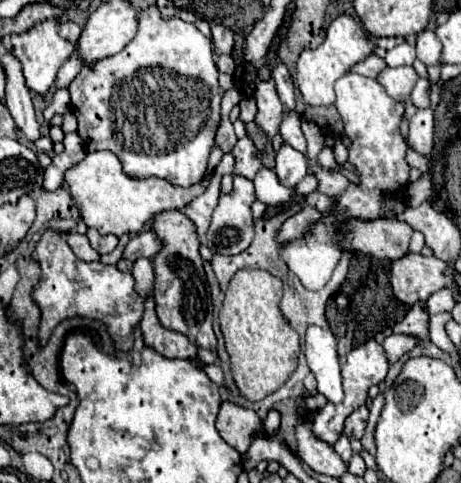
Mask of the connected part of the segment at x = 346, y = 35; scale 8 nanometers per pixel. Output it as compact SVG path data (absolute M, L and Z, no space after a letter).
M337 16L325 30L325 40L315 50L303 50L297 60L297 86L303 94L303 100L311 106L331 106L335 102L333 84L337 78L349 72L349 68L373 52L373 42L369 48L369 38L359 22L351 16Z

